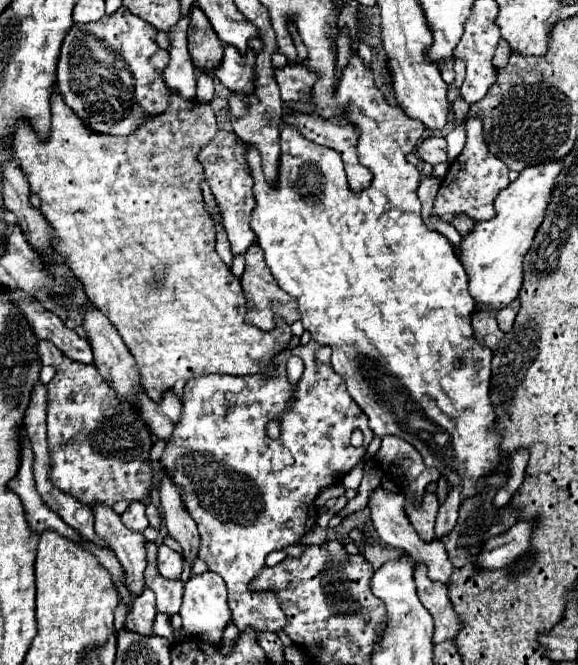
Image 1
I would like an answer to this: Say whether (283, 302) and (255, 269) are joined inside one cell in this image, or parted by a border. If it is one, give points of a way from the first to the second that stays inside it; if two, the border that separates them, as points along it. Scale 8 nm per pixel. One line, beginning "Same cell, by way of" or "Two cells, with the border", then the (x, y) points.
Same cell, by way of (255, 280)

